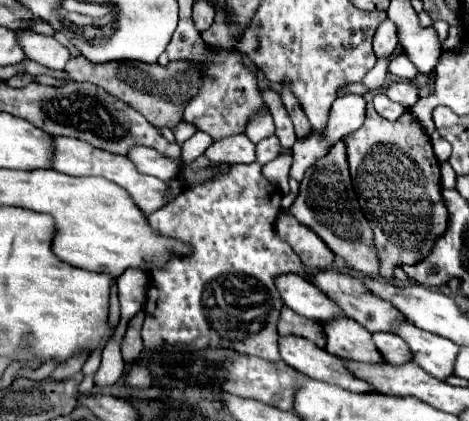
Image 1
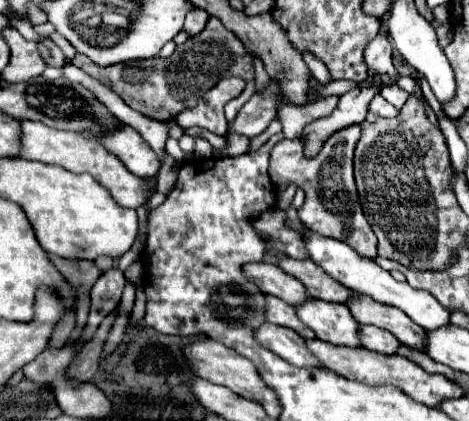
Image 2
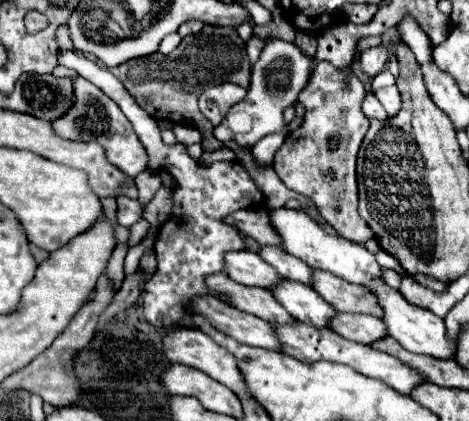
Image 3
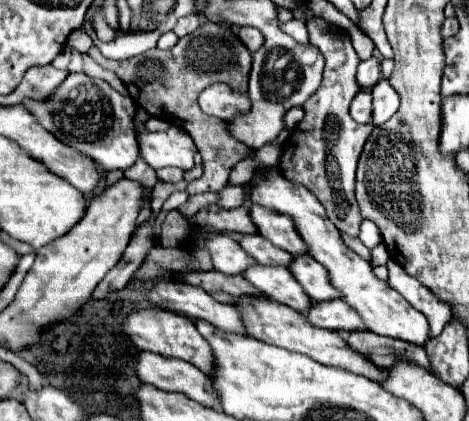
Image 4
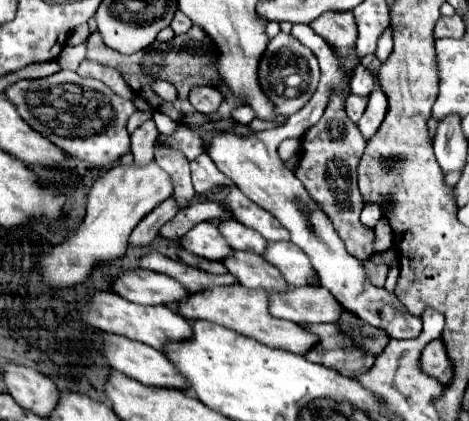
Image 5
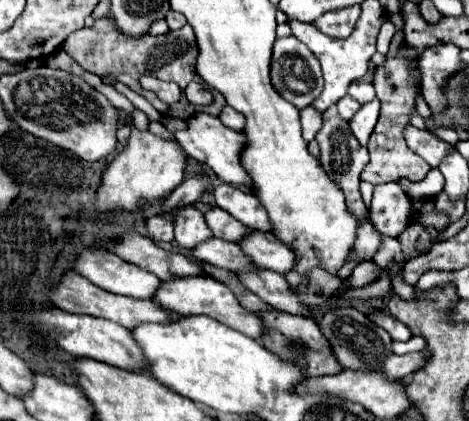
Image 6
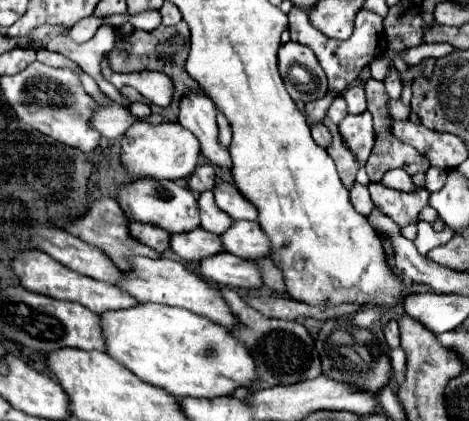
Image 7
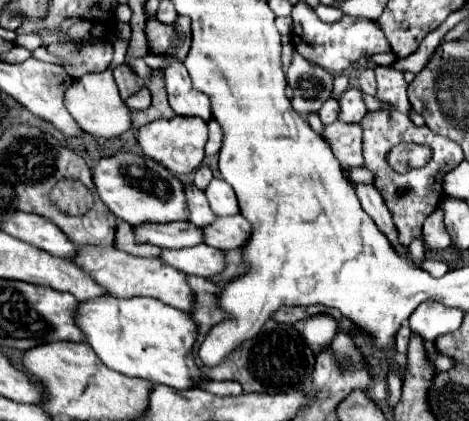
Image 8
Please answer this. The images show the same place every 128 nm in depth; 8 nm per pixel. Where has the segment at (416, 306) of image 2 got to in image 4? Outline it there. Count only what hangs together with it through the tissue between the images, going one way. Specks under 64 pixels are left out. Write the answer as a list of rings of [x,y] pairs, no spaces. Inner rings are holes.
[[[252,204],[250,212],[260,234],[266,240],[270,240],[274,246],[286,250],[292,256],[308,254],[308,246],[304,244],[304,240],[300,240],[300,234],[296,232],[296,224],[292,224],[290,216],[282,216],[280,212],[272,212],[258,204]]]

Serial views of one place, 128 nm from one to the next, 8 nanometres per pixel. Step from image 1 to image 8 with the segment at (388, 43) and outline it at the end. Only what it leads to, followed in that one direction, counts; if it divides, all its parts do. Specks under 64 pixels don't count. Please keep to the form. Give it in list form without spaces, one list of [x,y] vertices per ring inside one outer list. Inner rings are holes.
[[[346,90],[338,102],[340,102],[338,120],[346,122],[346,124],[358,124],[364,118],[364,114],[368,112],[360,90]]]

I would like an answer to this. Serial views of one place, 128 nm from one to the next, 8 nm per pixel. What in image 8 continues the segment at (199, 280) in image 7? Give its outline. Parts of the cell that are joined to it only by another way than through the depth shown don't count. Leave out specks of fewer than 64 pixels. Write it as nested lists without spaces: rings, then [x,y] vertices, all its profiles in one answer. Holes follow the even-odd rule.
[[[82,246],[76,260],[72,260],[84,272],[88,272],[100,286],[104,286],[112,296],[118,298],[134,298],[134,296],[152,296],[170,304],[182,312],[192,312],[192,288],[188,288],[186,274],[178,268],[164,264],[160,258],[138,258],[118,248],[98,248],[98,246]]]

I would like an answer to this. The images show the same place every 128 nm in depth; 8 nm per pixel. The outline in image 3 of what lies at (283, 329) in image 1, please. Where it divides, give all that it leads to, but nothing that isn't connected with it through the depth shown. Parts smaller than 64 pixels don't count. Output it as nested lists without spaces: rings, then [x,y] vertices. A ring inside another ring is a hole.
[[[214,274],[206,278],[206,284],[212,290],[218,290],[220,294],[226,294],[232,304],[248,314],[254,314],[262,320],[274,322],[274,324],[294,324],[296,320],[282,308],[282,304],[272,296],[270,290],[264,288],[254,288],[254,286],[244,286],[236,284],[230,280],[226,274]]]

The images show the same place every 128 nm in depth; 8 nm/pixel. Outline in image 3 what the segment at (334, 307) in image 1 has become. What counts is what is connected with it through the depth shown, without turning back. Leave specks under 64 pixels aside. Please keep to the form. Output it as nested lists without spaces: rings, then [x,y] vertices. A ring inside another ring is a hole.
[[[240,250],[226,254],[226,272],[228,276],[244,286],[258,286],[272,290],[276,280],[284,280],[270,264],[266,264],[258,254]]]

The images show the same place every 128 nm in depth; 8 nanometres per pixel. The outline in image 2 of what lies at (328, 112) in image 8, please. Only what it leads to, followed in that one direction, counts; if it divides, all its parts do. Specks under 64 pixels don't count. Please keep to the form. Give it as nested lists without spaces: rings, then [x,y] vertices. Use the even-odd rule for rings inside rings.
[[[376,94],[376,96],[372,98],[372,102],[370,102],[370,112],[378,114],[378,116],[384,116],[384,118],[394,118],[394,116],[398,116],[398,110],[396,110],[390,102],[386,102],[380,94]]]

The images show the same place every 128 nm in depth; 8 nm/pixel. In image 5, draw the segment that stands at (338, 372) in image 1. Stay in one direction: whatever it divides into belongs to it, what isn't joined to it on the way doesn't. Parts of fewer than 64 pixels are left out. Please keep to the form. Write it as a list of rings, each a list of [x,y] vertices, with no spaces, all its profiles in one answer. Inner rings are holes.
[[[132,270],[118,276],[114,292],[136,304],[178,304],[190,296],[180,282],[150,270]]]

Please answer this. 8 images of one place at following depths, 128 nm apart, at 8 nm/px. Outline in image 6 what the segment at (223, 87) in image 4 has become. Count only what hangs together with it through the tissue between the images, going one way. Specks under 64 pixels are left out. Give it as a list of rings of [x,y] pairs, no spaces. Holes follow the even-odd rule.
[[[198,82],[188,84],[184,92],[186,92],[186,98],[188,98],[192,104],[208,106],[208,104],[212,104],[212,100],[214,100],[212,92],[210,92],[210,90],[208,90],[204,84],[198,84]],[[224,108],[222,114],[220,114],[220,120],[232,128],[232,130],[242,130],[244,128],[244,116],[240,116],[240,112],[236,112],[234,108]]]

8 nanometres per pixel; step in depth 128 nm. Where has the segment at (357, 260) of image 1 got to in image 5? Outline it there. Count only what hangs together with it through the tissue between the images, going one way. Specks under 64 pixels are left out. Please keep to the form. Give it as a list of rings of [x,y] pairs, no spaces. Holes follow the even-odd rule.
[[[324,12],[310,24],[310,28],[332,46],[340,58],[340,68],[346,68],[346,72],[354,70],[360,58],[356,56],[354,48],[356,22],[350,12]],[[348,86],[332,90],[324,116],[320,118],[320,122],[308,128],[308,132],[304,132],[302,156],[298,160],[298,168],[294,174],[306,186],[310,196],[320,204],[326,216],[332,220],[348,252],[356,256],[358,260],[366,260],[366,256],[372,254],[374,232],[360,224],[360,212],[364,204],[362,204],[362,196],[356,184],[356,176],[358,176],[356,168],[366,148],[366,140],[360,134],[358,126],[344,112],[344,100],[348,98],[348,94],[350,94]]]

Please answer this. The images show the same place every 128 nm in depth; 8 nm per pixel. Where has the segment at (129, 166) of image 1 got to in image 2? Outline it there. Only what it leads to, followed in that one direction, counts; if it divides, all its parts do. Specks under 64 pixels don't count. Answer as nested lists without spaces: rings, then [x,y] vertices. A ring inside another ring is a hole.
[[[28,120],[22,122],[22,132],[24,132],[22,134],[22,158],[44,162],[44,164],[56,164],[74,174],[88,172],[94,176],[96,182],[106,186],[110,190],[112,198],[124,208],[140,208],[140,206],[148,204],[148,200],[152,196],[150,182],[144,178],[132,176],[132,172],[128,172],[124,168],[124,164],[120,164],[120,158],[114,156],[112,152],[108,152],[100,142],[90,140],[82,134],[54,130],[54,128],[48,128],[46,124],[28,122]]]

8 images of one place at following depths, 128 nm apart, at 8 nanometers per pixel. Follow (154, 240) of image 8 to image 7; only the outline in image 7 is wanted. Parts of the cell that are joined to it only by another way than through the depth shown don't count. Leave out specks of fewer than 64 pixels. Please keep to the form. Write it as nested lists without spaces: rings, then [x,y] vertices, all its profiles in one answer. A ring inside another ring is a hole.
[[[202,228],[186,234],[174,234],[170,246],[178,258],[184,258],[188,262],[200,262],[204,260],[204,256],[216,256],[216,252],[224,252],[222,238],[204,232]]]

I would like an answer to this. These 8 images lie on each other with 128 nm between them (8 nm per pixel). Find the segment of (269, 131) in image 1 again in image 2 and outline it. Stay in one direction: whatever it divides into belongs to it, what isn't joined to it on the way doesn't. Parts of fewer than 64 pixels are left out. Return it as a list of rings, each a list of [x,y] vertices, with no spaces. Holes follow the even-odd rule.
[[[270,80],[270,84],[264,88],[262,94],[254,94],[242,106],[234,124],[228,128],[228,132],[238,132],[248,138],[262,134],[276,116],[276,100],[278,98],[280,98],[278,86],[274,84],[274,80]]]

